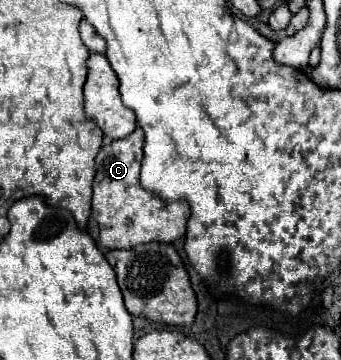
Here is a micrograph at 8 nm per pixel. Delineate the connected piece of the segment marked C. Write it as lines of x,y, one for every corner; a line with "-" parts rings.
137,126
129,136
113,140
97,154
97,176
93,182
93,218
101,230
101,246
107,250
133,248
143,242
177,242
185,236
189,220
187,202
165,202
145,192
139,184
143,158
143,130

